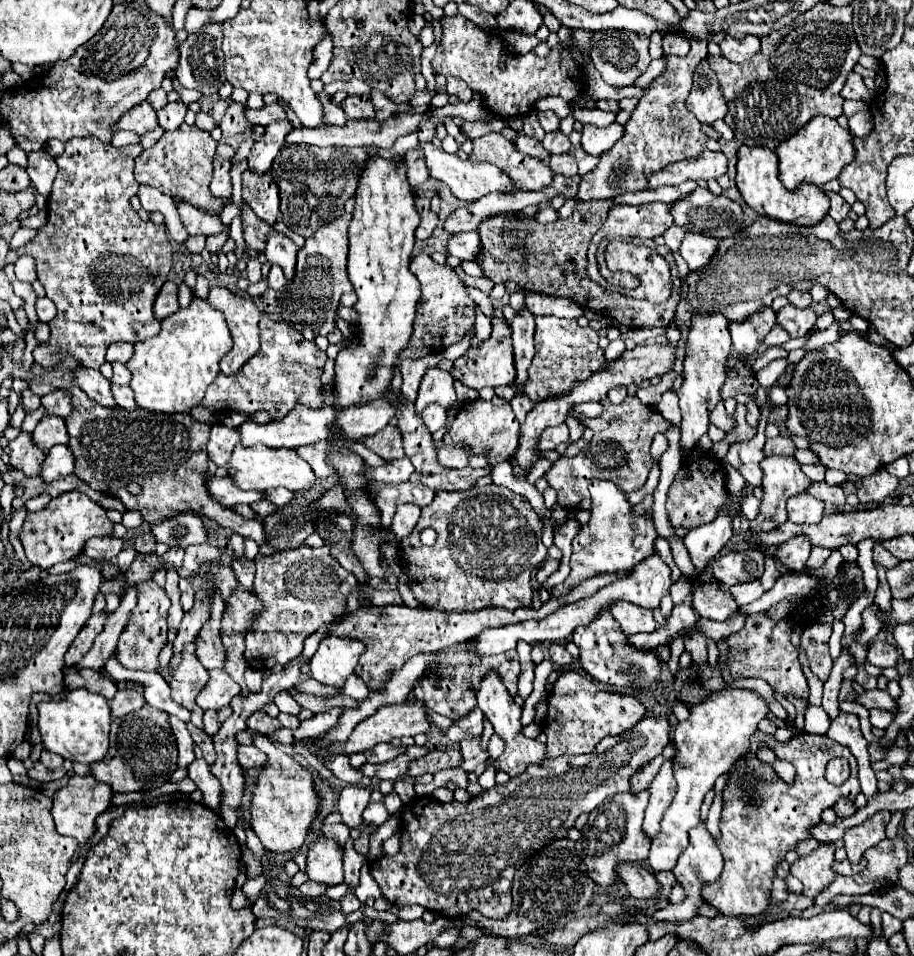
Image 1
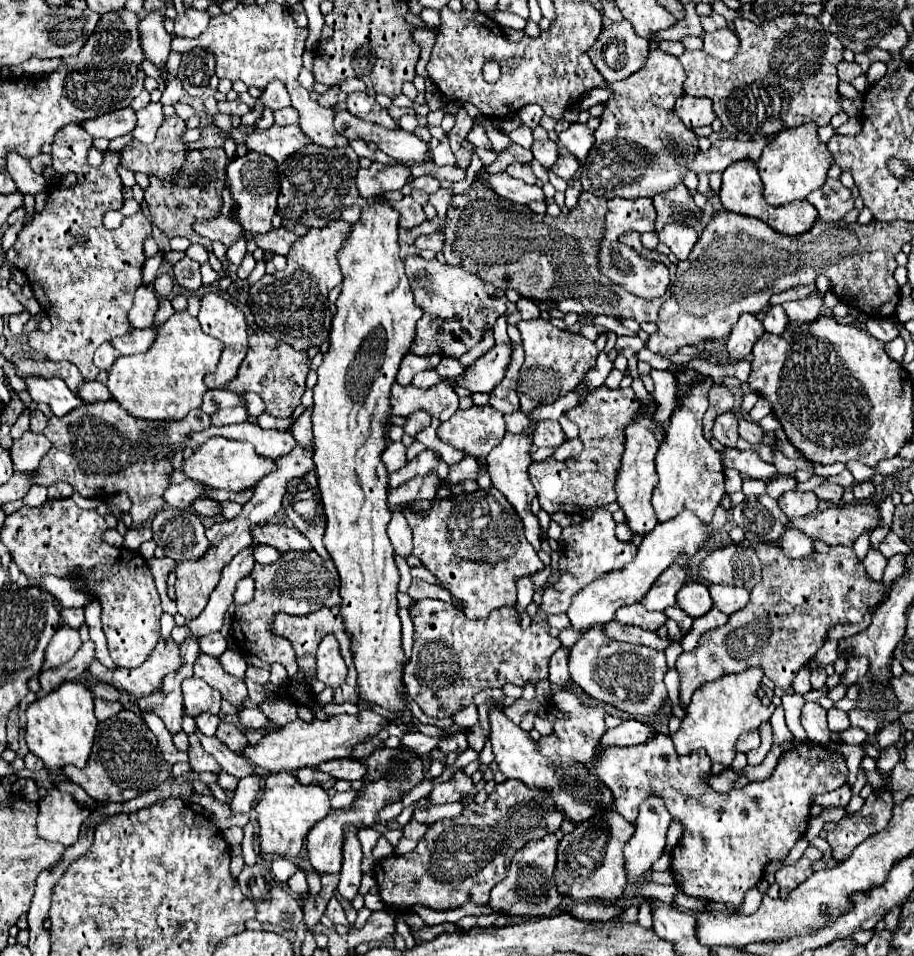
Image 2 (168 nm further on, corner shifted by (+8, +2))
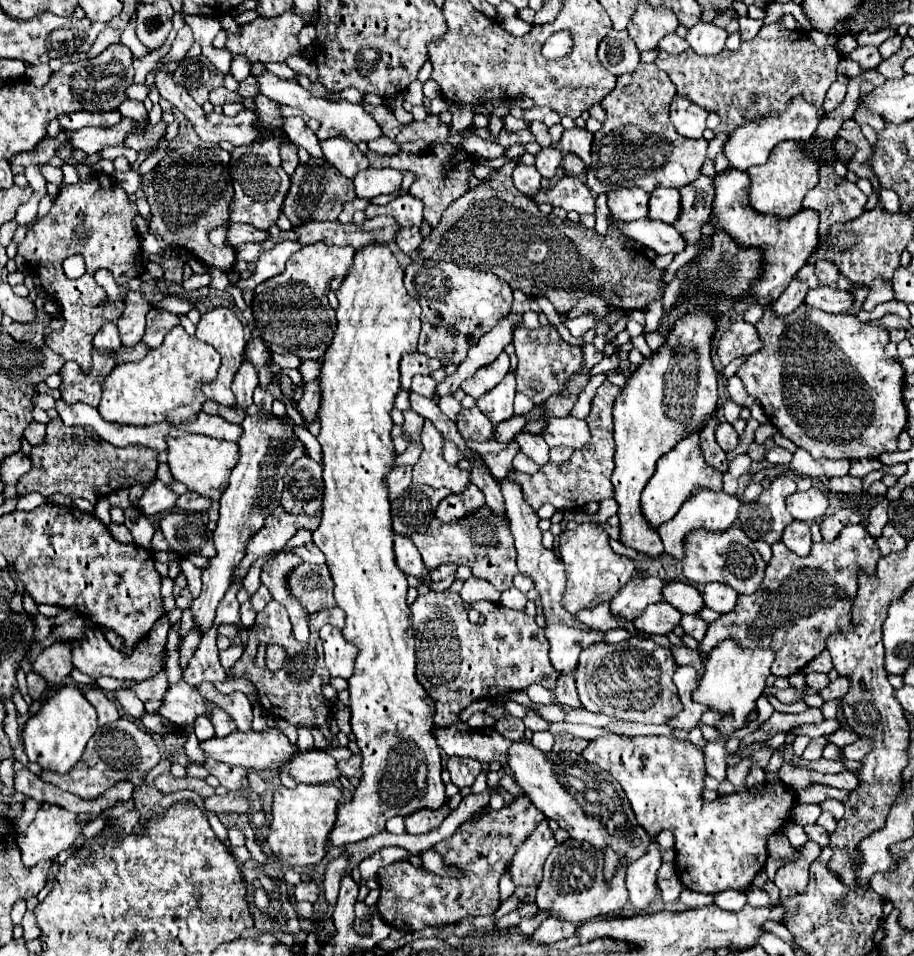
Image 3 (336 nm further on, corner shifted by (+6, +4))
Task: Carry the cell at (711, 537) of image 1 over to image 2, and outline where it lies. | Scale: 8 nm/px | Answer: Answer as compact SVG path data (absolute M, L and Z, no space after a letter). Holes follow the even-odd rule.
M671 566L657 578L657 582L651 586L649 594L645 594L645 602L641 602L647 610L665 610L669 606L675 606L675 594L685 584L685 566Z

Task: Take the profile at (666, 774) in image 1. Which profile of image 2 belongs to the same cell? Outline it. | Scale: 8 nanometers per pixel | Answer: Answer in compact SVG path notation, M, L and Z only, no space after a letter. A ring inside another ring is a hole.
M649 796L639 808L635 834L625 846L625 870L629 884L639 886L645 874L651 870L653 862L659 860L665 848L665 834L669 824L671 816L665 810L661 798Z

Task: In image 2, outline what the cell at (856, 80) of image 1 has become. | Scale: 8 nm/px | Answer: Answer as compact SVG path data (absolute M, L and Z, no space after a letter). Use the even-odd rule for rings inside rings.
M841 60L841 62L837 64L837 74L839 74L841 80L851 82L855 76L861 76L863 70L861 70L861 66L859 66L855 60L853 60L853 62L845 62L845 60Z

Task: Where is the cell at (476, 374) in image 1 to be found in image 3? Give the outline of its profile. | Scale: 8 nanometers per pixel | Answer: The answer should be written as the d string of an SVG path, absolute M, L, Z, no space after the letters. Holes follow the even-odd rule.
M501 352L501 356L497 360L493 360L491 364L487 364L483 368L479 368L469 380L465 380L463 392L473 396L473 398L479 398L485 392L493 390L503 380L503 376L507 372L509 372L509 356L505 352Z

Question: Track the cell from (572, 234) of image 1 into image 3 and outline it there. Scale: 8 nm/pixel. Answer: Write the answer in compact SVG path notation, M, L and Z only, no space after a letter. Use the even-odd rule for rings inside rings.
M511 160L505 166L497 168L491 176L481 180L479 186L471 188L465 196L451 202L445 210L439 226L427 236L421 252L423 258L445 260L453 264L461 264L465 268L479 268L483 272L491 272L505 280L513 290L523 290L527 296L545 296L553 302L559 314L569 314L577 300L589 296L595 288L601 288L603 300L617 310L645 310L649 304L663 298L663 268L657 268L653 260L649 260L643 252L635 252L627 246L631 242L617 226L609 226L607 234L601 236L597 230L585 228L581 222L561 220L555 214L543 214L533 202L521 194L513 182L511 172L519 164L519 160Z

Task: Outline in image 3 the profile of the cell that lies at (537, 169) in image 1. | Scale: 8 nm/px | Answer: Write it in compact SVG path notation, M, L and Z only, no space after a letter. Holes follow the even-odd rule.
M517 164L517 168L513 170L513 184L517 190L521 190L523 194L531 196L531 192L535 192L539 188L541 176L537 172L535 166L525 166L525 164Z

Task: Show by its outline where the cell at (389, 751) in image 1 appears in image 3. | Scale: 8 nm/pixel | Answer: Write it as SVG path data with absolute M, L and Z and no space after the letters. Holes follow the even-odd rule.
M457 722L447 728L435 726L435 740L447 756L471 756L479 762L499 760L501 764L507 764L507 748L511 746L495 730L479 732L467 722Z

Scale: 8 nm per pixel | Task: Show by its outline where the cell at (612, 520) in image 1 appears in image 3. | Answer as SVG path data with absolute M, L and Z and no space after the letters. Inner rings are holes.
M583 522L575 530L565 530L561 536L561 560L565 564L567 572L567 586L563 594L563 608L571 614L583 610L595 596L603 596L603 600L611 600L615 592L629 582L629 578L635 574L635 564L627 556L615 554L609 546L609 534L603 528L603 524L595 522Z

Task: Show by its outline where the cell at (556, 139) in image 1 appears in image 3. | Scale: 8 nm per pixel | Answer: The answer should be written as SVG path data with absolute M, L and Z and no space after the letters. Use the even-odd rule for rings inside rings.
M545 146L541 152L535 156L535 166L541 172L543 178L553 178L557 166L561 164L561 150L555 146Z

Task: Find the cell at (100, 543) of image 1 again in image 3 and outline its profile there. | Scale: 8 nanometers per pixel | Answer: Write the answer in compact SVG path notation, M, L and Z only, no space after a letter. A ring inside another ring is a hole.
M109 524L109 532L113 534L113 538L117 542L133 542L131 532L127 530L127 526L119 526L119 524Z

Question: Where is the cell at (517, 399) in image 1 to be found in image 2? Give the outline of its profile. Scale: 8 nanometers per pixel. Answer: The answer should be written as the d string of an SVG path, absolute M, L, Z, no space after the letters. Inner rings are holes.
M517 410L515 414L505 416L505 426L507 426L505 430L511 432L511 434L523 434L525 430L531 428L531 422L529 422L529 418L521 410Z

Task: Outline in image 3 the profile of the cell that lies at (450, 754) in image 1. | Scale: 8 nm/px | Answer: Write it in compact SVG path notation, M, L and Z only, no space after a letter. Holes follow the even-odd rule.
M353 754L351 758L347 760L339 760L339 770L343 772L343 776L355 776L355 778L361 778L361 756L359 754Z

